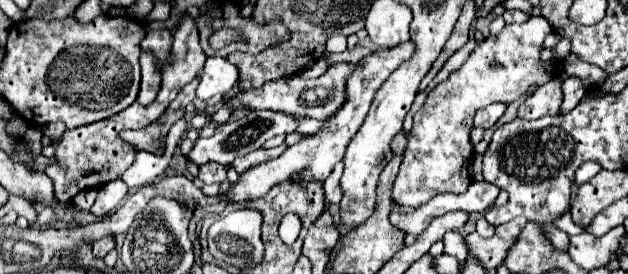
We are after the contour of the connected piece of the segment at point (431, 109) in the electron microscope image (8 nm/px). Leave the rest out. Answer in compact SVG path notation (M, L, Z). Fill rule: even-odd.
M531 16L523 24L505 24L501 34L485 38L459 70L427 94L423 108L415 114L409 148L393 184L393 202L397 206L419 208L441 192L463 194L469 188L467 168L473 152L469 134L475 112L491 102L515 102L531 86L547 84L557 76L559 64L539 58L543 40L552 31L553 27L543 16Z

